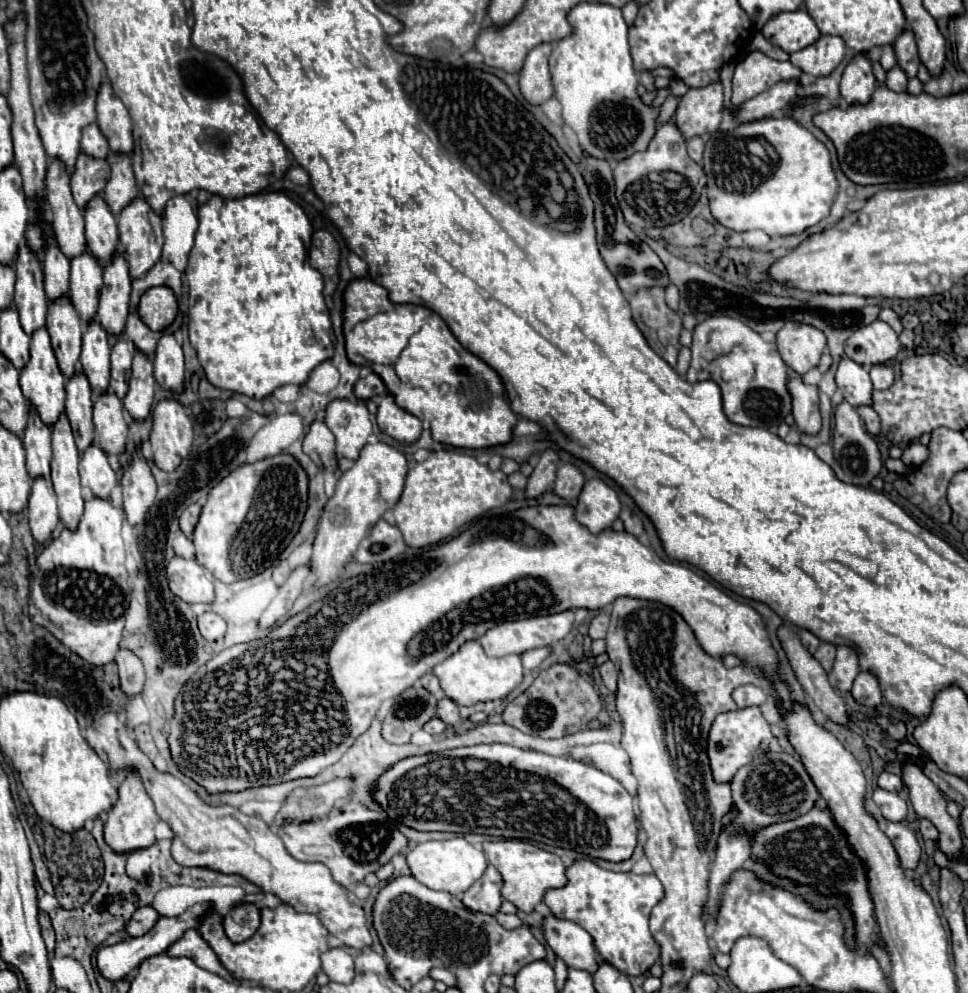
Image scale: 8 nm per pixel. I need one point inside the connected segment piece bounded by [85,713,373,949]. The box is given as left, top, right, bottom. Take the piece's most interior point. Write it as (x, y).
(219, 836)

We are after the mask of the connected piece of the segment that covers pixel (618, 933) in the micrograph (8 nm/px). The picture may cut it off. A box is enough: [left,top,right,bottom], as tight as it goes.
[545,819,663,975]

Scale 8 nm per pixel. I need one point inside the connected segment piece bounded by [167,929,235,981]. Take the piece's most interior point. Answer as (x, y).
(192, 945)

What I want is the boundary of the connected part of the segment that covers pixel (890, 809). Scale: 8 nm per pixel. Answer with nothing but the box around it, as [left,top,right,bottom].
[873,789,907,821]

